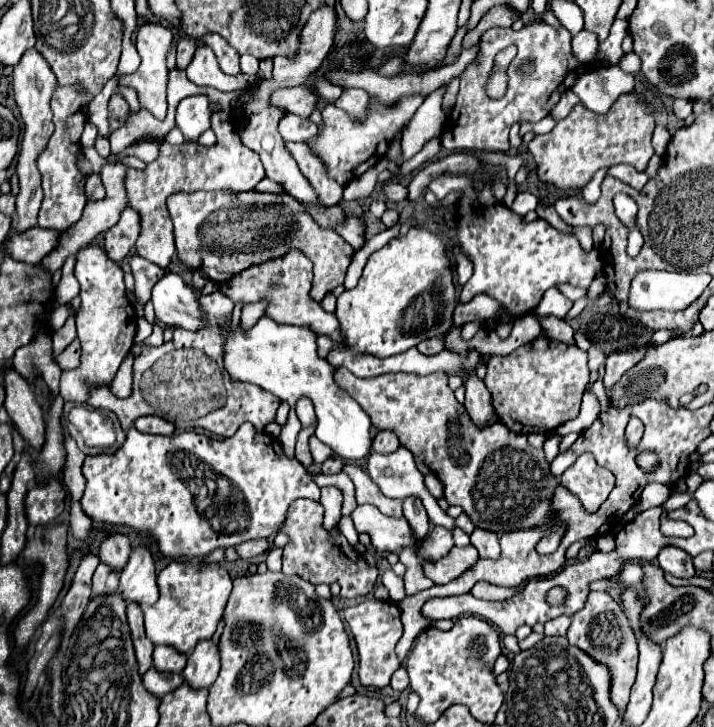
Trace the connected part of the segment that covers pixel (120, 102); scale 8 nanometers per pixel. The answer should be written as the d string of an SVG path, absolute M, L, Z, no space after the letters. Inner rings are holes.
M113 94L109 100L109 126L111 130L115 130L117 126L121 126L127 118L127 102L121 94Z

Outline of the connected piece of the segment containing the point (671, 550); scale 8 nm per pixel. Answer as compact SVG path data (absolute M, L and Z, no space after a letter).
M665 546L659 552L657 562L663 568L663 572L673 574L675 578L691 578L691 576L695 576L693 556L689 556L685 550L681 550L677 546Z

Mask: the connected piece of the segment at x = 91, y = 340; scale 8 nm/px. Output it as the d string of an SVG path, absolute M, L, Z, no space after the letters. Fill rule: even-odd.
M87 246L77 252L75 276L81 284L81 310L77 312L77 336L81 340L81 364L77 370L67 370L61 374L59 394L65 402L83 404L91 390L97 386L109 386L113 376L127 356L133 336L137 330L137 314L133 304L125 296L123 270L105 258L105 250L97 246Z

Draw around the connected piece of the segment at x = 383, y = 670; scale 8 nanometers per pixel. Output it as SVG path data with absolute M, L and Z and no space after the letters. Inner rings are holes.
M365 600L357 606L345 610L345 620L353 632L359 650L359 680L363 686L385 688L389 684L391 674L401 666L395 654L395 644L403 634L401 612L393 602L383 600Z

